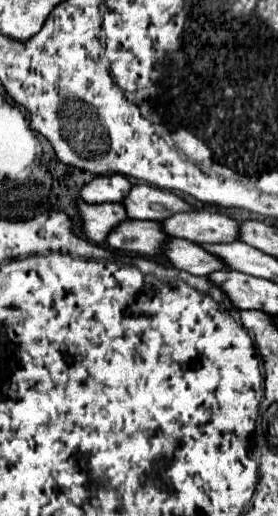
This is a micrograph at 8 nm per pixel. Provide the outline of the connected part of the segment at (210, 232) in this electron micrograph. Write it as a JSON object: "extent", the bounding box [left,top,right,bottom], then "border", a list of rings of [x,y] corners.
{"extent":[160,212,238,242],"border":[[[180,212],[160,222],[166,236],[190,242],[230,242],[238,238],[238,222],[218,212]]]}

